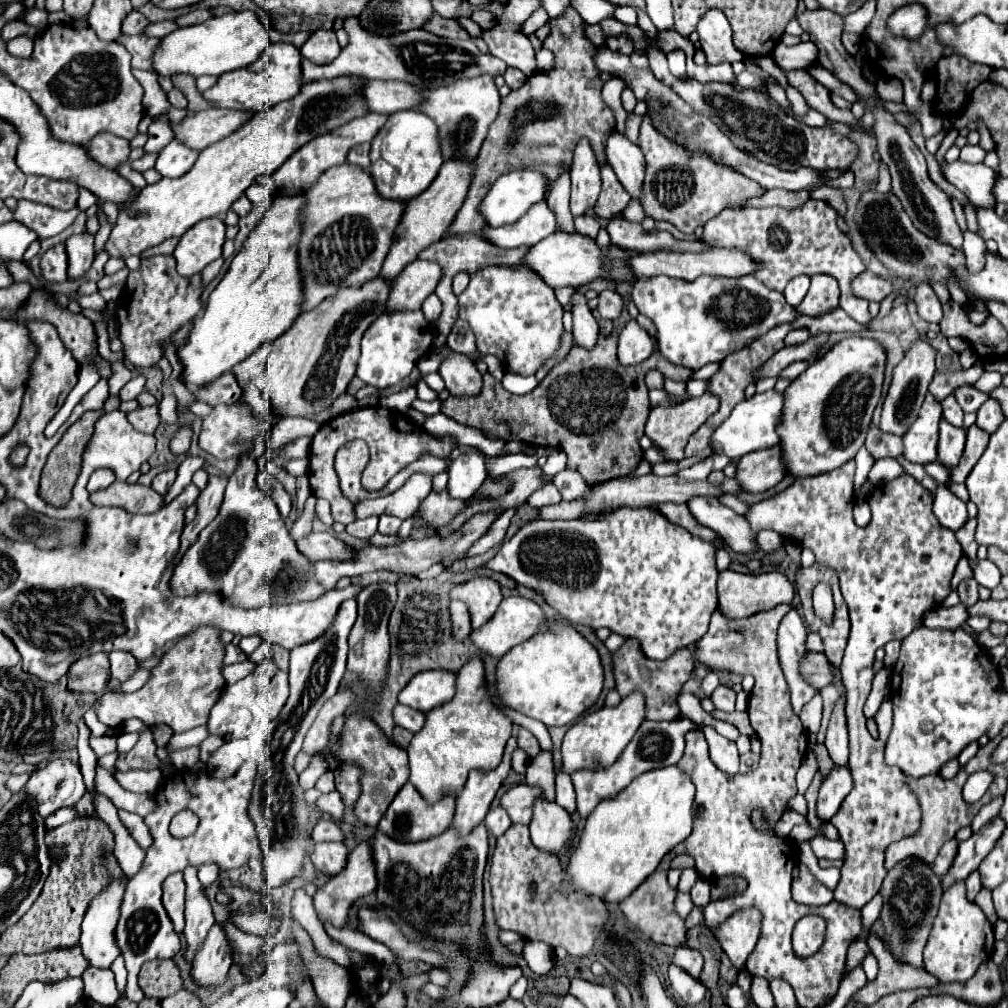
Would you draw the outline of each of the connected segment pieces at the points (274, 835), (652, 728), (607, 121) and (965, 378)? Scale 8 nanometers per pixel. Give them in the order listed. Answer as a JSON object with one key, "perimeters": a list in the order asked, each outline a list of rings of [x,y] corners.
{"perimeters":[[[[346,600],[342,602],[342,606],[338,608],[338,614],[332,622],[332,626],[322,634],[322,638],[314,638],[314,642],[306,642],[294,650],[290,650],[290,698],[284,704],[280,716],[268,726],[266,736],[262,738],[262,744],[258,748],[258,776],[254,780],[254,790],[252,790],[252,802],[248,808],[250,818],[256,824],[256,832],[258,832],[258,840],[262,846],[262,854],[264,854],[264,882],[268,886],[282,886],[284,882],[288,882],[290,878],[294,878],[296,874],[302,872],[302,862],[306,856],[306,850],[310,848],[310,838],[308,838],[308,804],[304,802],[304,792],[298,786],[298,772],[294,770],[294,756],[300,752],[302,748],[302,740],[310,728],[310,724],[314,722],[318,710],[324,706],[326,700],[330,700],[336,692],[338,692],[338,684],[340,678],[346,670],[346,662],[338,662],[344,658],[346,650],[348,650],[348,634],[354,626],[356,620],[356,600]]],[[[676,718],[676,720],[670,720],[670,722],[644,720],[640,724],[640,728],[636,730],[634,738],[624,748],[622,756],[612,766],[598,768],[598,770],[578,770],[578,772],[574,772],[572,782],[574,782],[574,790],[576,790],[576,802],[578,802],[580,816],[586,818],[602,798],[610,798],[610,796],[618,794],[636,776],[640,776],[640,774],[644,774],[648,770],[656,770],[656,768],[676,764],[682,758],[684,736],[692,726],[694,724],[688,718]]],[[[566,8],[564,14],[560,14],[558,18],[550,18],[548,24],[550,24],[550,34],[544,40],[544,48],[554,52],[556,64],[548,72],[532,74],[530,78],[526,78],[524,86],[520,86],[518,90],[512,90],[506,98],[502,98],[498,118],[492,122],[490,132],[482,144],[482,150],[480,150],[478,158],[474,160],[474,176],[472,176],[470,190],[468,190],[466,200],[464,200],[462,208],[458,210],[454,222],[448,228],[448,234],[474,234],[474,236],[484,234],[484,230],[488,226],[486,226],[486,222],[482,222],[482,218],[478,218],[478,202],[482,202],[482,198],[486,196],[486,190],[490,190],[490,182],[494,182],[494,178],[498,178],[498,174],[506,174],[510,170],[522,170],[532,164],[546,164],[550,168],[536,168],[536,170],[542,170],[550,178],[550,184],[552,184],[560,176],[562,166],[570,166],[572,150],[582,136],[586,136],[590,140],[590,144],[598,156],[598,162],[604,164],[604,160],[606,160],[604,144],[606,144],[608,134],[616,126],[616,120],[614,120],[612,110],[604,104],[604,100],[600,96],[602,80],[598,78],[600,72],[596,70],[596,66],[592,62],[594,46],[586,38],[582,18],[578,16],[578,12],[574,8]]],[[[972,366],[964,372],[958,372],[958,374],[952,374],[952,372],[938,372],[934,376],[934,380],[930,382],[928,386],[928,392],[938,400],[942,402],[948,394],[952,394],[956,388],[964,386],[964,384],[970,384],[970,378],[972,380],[978,380],[982,376],[982,368],[978,366]]]]}

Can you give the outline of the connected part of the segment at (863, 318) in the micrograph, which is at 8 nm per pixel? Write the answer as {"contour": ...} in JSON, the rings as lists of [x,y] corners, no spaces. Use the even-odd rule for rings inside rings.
{"contour":[[[808,200],[802,208],[798,210],[784,210],[784,208],[738,208],[730,210],[724,208],[720,214],[710,218],[704,224],[704,234],[702,238],[716,248],[734,248],[742,250],[744,254],[750,254],[756,262],[762,262],[762,270],[754,274],[762,284],[774,288],[774,290],[784,290],[790,278],[798,274],[818,274],[826,272],[832,274],[840,282],[840,308],[854,318],[860,324],[870,322],[868,314],[868,300],[856,298],[850,292],[850,280],[864,272],[864,264],[858,258],[858,254],[852,250],[848,236],[836,226],[836,210],[822,202],[822,200]],[[750,216],[758,216],[756,220],[750,222]]]}

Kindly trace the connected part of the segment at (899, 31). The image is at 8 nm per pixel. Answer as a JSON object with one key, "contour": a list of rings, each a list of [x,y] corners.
{"contour":[[[906,4],[888,18],[886,26],[894,36],[920,38],[926,30],[926,22],[928,22],[928,14],[922,4]]]}

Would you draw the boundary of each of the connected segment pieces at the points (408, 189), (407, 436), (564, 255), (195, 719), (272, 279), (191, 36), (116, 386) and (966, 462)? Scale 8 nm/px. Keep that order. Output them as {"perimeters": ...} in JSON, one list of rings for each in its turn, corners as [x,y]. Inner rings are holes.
{"perimeters":[[[[402,110],[390,114],[384,128],[372,140],[370,160],[370,176],[382,198],[400,202],[412,200],[432,184],[444,162],[440,156],[436,124],[418,110]]],[[[366,406],[360,410],[354,410],[352,414],[336,416],[330,422],[326,422],[316,436],[312,438],[312,448],[310,448],[310,488],[316,498],[324,498],[330,502],[332,516],[334,521],[344,524],[345,526],[354,522],[354,504],[352,504],[340,490],[338,474],[334,468],[334,458],[340,446],[344,446],[350,440],[364,440],[368,444],[370,459],[364,468],[361,476],[362,486],[369,492],[382,490],[388,484],[388,481],[402,468],[406,468],[410,462],[418,460],[424,454],[450,460],[450,454],[458,448],[458,442],[454,436],[444,436],[444,438],[434,438],[428,434],[422,426],[410,422],[406,416],[398,412],[382,412],[376,406]]],[[[574,230],[574,234],[554,232],[554,234],[550,234],[550,238],[544,238],[542,242],[534,244],[522,264],[536,270],[544,278],[544,282],[550,284],[552,288],[560,288],[560,286],[576,286],[578,288],[578,286],[590,284],[592,280],[598,280],[598,278],[604,278],[604,280],[610,280],[610,282],[636,280],[636,278],[630,278],[630,266],[626,266],[626,258],[632,258],[634,254],[642,254],[642,252],[622,250],[620,246],[614,246],[614,244],[610,244],[606,250],[602,250],[598,246],[596,238],[584,236],[584,234]],[[606,254],[612,260],[612,268],[604,266]]],[[[202,626],[182,638],[170,648],[162,662],[154,668],[152,678],[138,692],[104,692],[96,704],[96,716],[110,728],[120,726],[128,718],[140,718],[150,724],[166,724],[174,732],[186,732],[208,722],[210,708],[222,694],[224,678],[220,674],[224,656],[224,644],[220,642],[220,630]]],[[[304,196],[296,198],[276,198],[260,224],[250,232],[244,248],[234,256],[228,272],[210,294],[208,304],[200,316],[192,320],[186,344],[178,348],[178,358],[182,364],[182,382],[194,386],[196,390],[218,380],[224,372],[232,370],[238,362],[244,362],[254,354],[264,342],[276,340],[284,330],[290,328],[294,318],[300,314],[302,304],[302,280],[298,272],[298,238],[300,238],[300,210]]],[[[252,10],[228,12],[222,16],[212,16],[202,24],[178,28],[166,38],[162,38],[154,54],[154,70],[160,76],[172,76],[180,72],[192,76],[220,76],[224,72],[250,66],[252,62],[256,62],[262,50],[266,50],[266,46],[270,46],[268,30]]],[[[114,362],[114,364],[112,364],[112,376],[108,378],[110,394],[118,394],[120,388],[122,388],[132,376],[134,376],[134,374],[132,374],[122,362]]],[[[970,426],[968,428],[968,436],[966,436],[966,448],[964,454],[960,458],[960,464],[954,466],[954,470],[948,468],[950,474],[950,482],[964,482],[964,478],[972,472],[974,464],[978,462],[978,458],[984,454],[986,450],[986,442],[988,442],[990,434],[986,434],[984,430],[978,430],[978,426]]]]}

